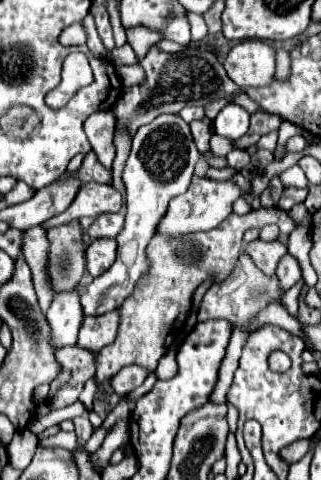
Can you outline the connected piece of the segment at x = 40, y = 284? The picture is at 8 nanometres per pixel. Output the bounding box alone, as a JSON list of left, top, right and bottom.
[23,226,53,312]

